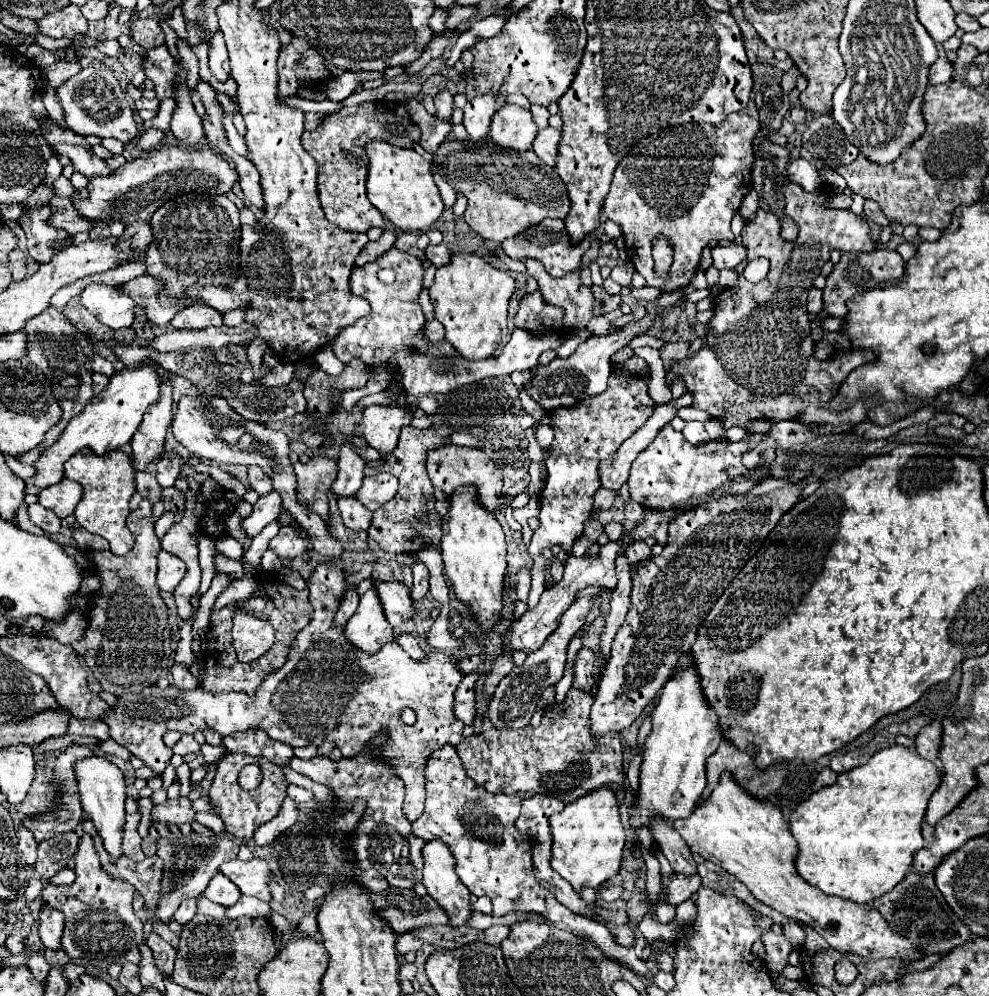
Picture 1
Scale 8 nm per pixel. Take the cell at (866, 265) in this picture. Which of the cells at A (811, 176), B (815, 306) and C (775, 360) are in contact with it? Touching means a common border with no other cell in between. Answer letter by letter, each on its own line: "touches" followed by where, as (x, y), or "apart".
A: apart
B: touches (822, 299)
C: touches (859, 251)

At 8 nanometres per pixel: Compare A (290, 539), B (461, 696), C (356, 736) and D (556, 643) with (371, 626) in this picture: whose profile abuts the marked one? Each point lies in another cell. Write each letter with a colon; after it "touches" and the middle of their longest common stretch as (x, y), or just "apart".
A: apart
B: apart
C: touches (361, 648)
D: apart

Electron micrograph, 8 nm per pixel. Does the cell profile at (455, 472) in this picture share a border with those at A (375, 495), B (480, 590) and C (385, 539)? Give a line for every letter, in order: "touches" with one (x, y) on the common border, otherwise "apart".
A: apart
B: touches (478, 496)
C: touches (427, 462)

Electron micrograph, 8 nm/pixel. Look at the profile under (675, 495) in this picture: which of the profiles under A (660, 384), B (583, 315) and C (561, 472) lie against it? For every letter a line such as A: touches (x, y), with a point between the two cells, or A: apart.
A: apart
B: apart
C: apart

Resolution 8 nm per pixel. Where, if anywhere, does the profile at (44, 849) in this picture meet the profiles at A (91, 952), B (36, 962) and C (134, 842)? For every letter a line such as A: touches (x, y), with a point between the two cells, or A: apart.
A: touches (75, 848)
B: apart
C: apart

